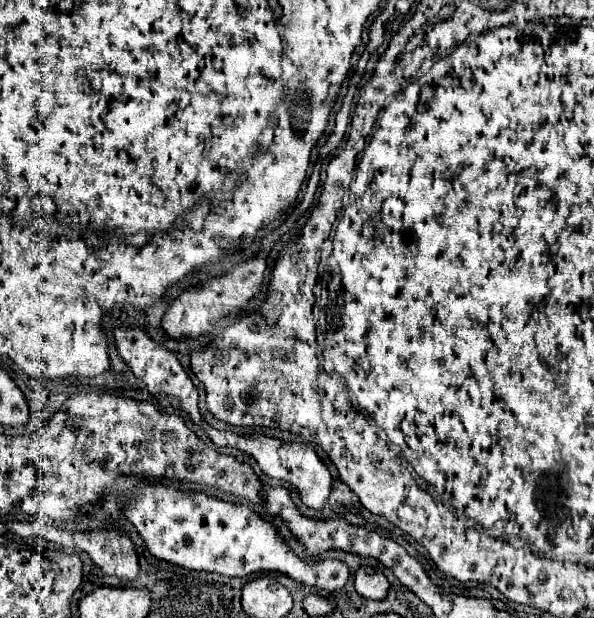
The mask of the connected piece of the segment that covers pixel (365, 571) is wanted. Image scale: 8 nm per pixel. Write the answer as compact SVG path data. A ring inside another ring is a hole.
M360 567L354 577L354 587L364 599L374 599L382 601L388 597L390 583L380 571L372 571L368 567Z

